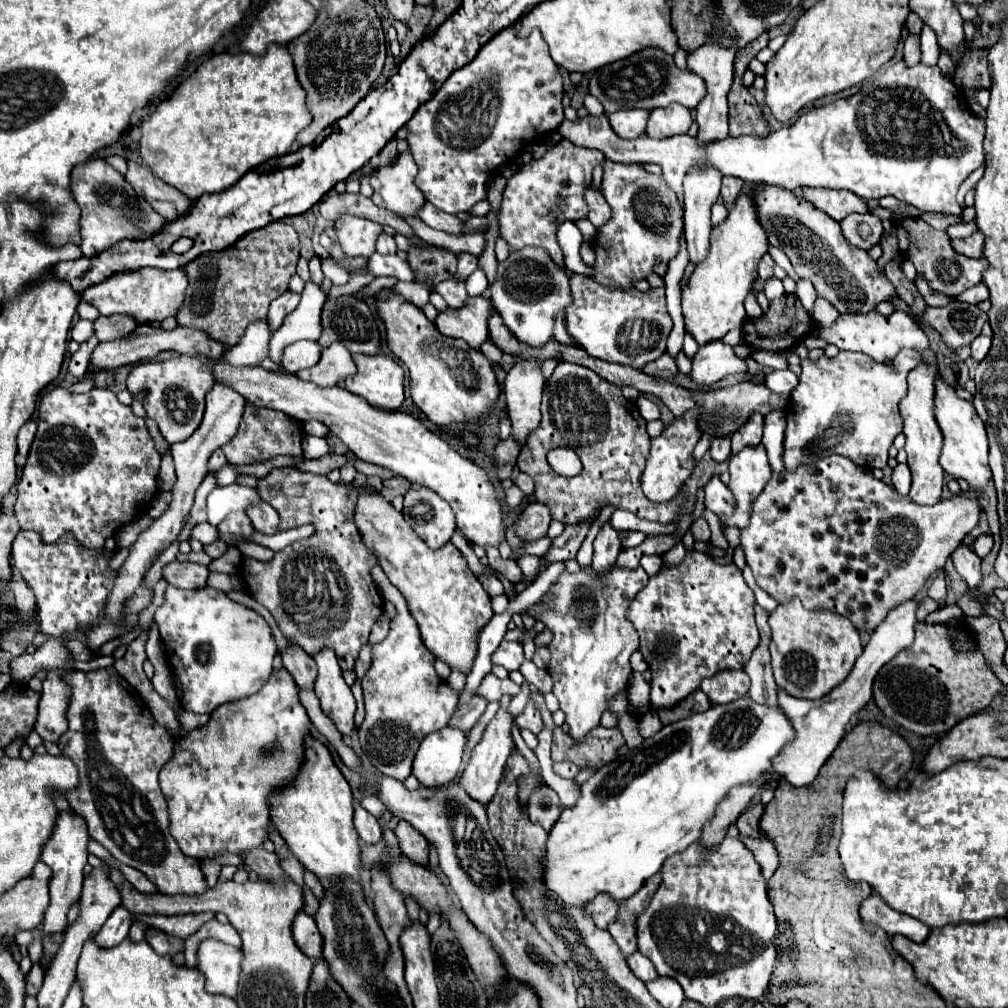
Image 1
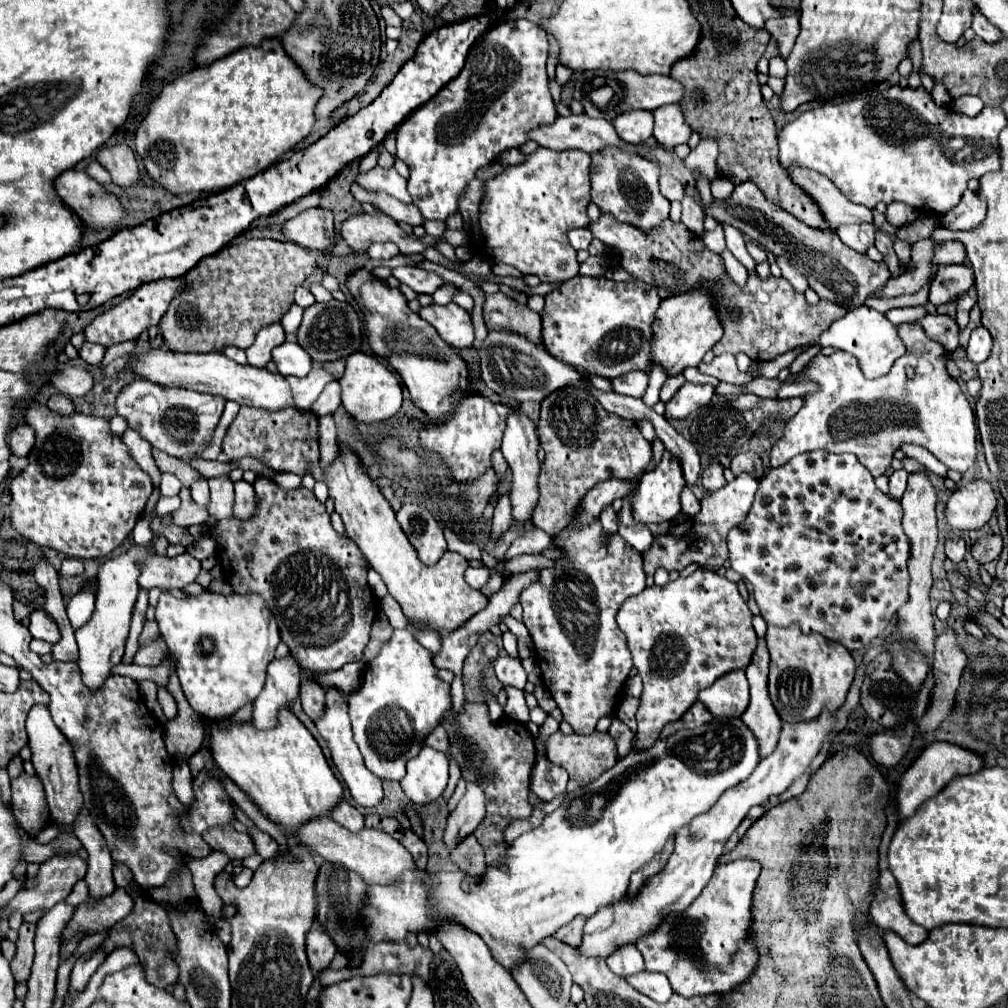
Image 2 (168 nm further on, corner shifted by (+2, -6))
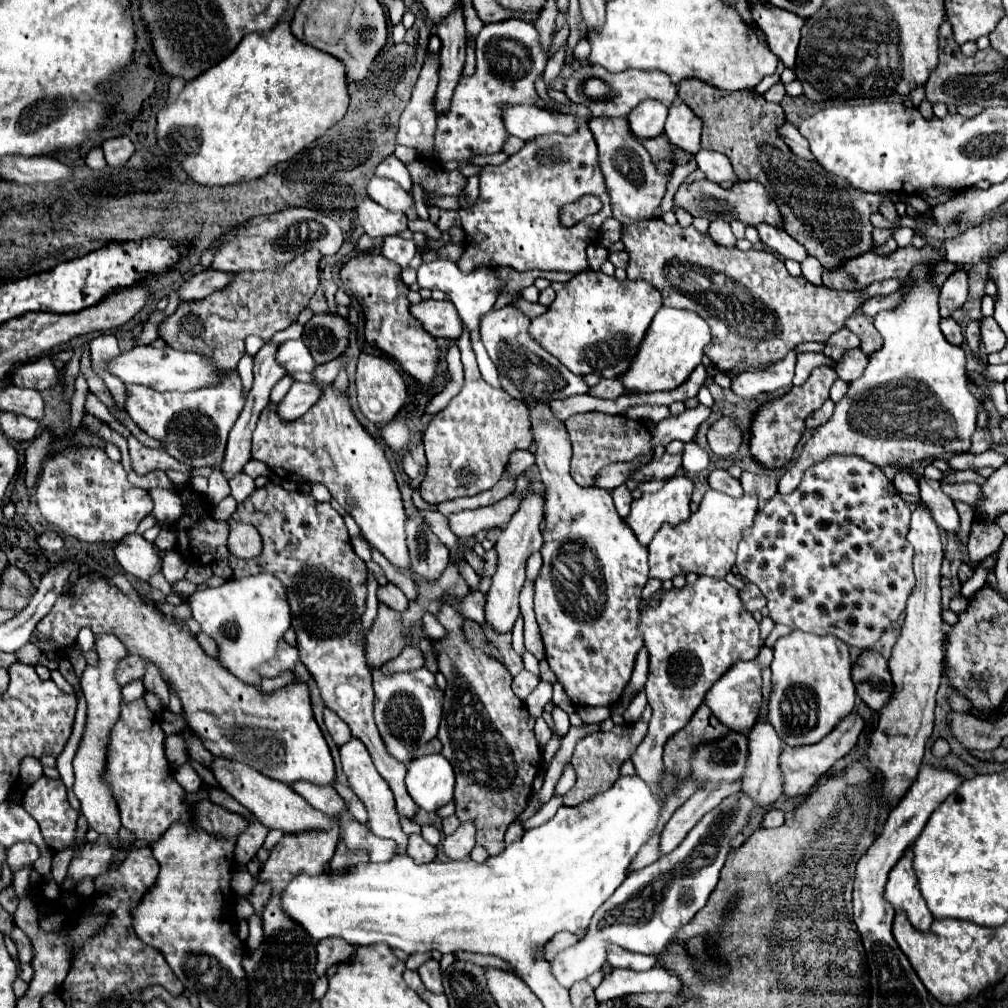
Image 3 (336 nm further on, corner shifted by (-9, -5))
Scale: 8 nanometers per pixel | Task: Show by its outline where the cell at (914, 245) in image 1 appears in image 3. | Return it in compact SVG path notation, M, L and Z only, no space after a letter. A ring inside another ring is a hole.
M959 268L955 270L947 282L941 286L941 296L939 296L939 308L941 316L951 316L957 308L961 308L967 300L969 292L969 282L967 282L967 270Z

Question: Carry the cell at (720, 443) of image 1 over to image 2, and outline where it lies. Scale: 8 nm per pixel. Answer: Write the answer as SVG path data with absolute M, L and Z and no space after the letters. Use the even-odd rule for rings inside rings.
M712 463L710 467L706 467L704 471L702 471L702 487L706 489L706 491L716 491L716 489L720 489L720 487L724 487L724 483L726 483L726 479L724 479L724 475L722 475L722 465L720 463Z

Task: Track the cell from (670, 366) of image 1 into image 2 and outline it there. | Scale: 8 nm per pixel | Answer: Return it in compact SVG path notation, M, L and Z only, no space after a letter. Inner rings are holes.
M630 371L628 375L620 375L612 379L612 391L628 397L642 397L648 385L648 373L646 371Z

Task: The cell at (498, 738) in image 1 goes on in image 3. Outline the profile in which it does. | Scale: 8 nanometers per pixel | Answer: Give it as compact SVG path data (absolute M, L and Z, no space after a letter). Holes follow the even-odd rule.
M461 822L461 826L445 838L443 850L451 860L463 860L471 854L475 846L475 822Z

